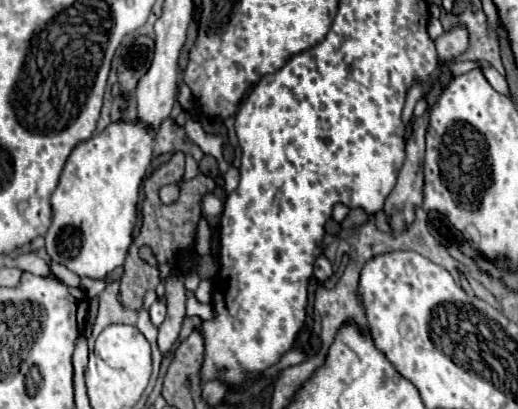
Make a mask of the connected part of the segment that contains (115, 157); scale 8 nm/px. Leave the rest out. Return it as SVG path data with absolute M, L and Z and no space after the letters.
M119 119L109 123L101 133L95 133L87 141L81 141L71 151L63 167L59 185L51 195L53 221L49 231L45 233L45 249L53 261L65 265L79 277L89 279L103 279L107 273L123 265L129 245L133 243L139 189L147 173L147 167L151 165L153 159L153 143L155 143L155 131L149 125L145 125L139 119L135 121Z

